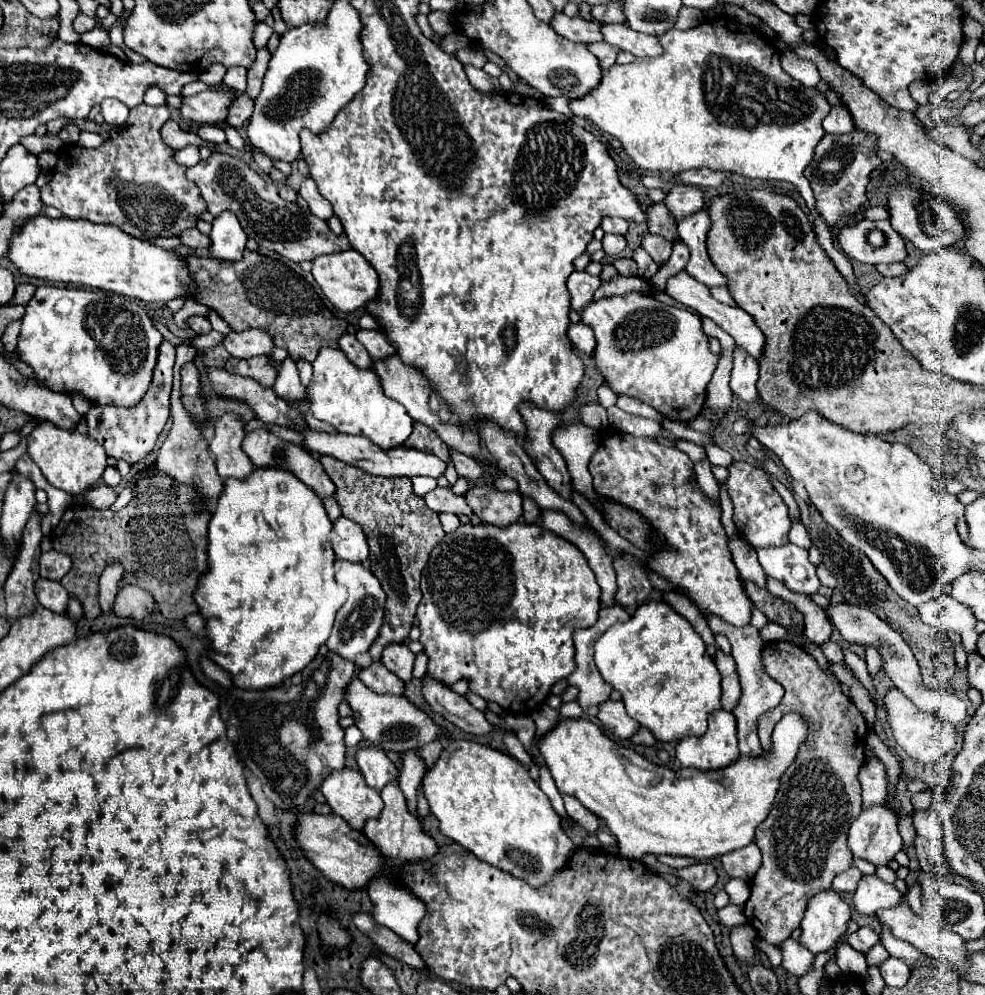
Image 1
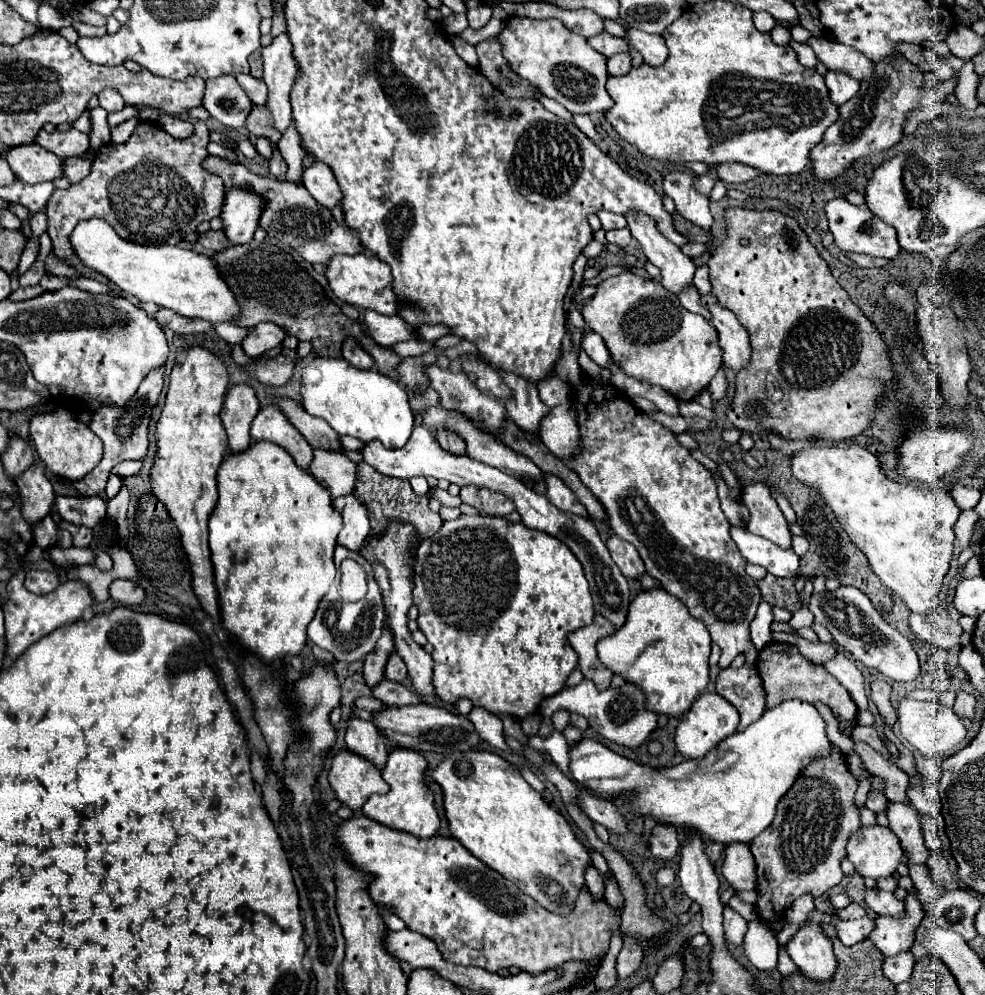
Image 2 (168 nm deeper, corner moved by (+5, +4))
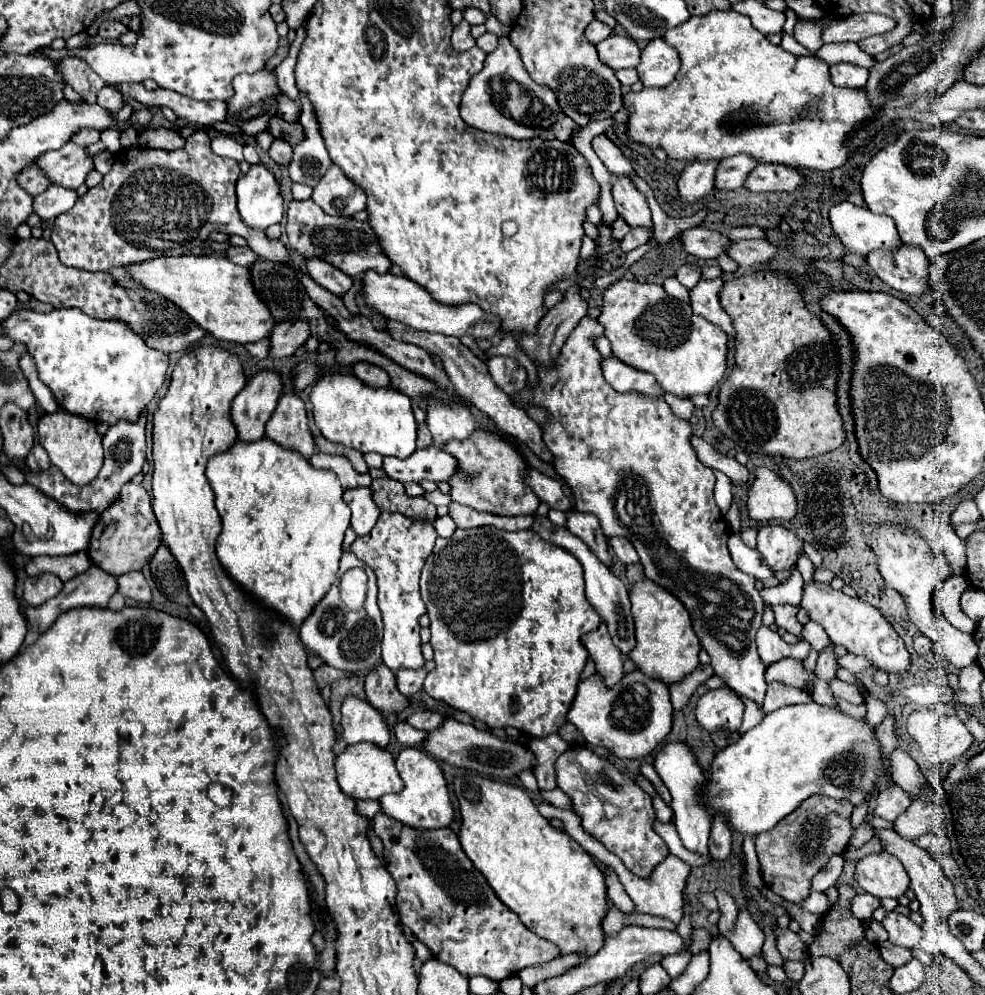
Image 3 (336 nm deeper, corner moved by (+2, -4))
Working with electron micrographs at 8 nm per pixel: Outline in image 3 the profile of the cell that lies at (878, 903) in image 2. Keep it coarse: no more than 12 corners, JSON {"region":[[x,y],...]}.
{"region":[[887,912],[889,942],[913,950],[921,928],[903,914]]}

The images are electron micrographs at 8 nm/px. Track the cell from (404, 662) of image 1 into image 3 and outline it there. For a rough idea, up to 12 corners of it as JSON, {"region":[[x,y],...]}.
{"region":[[433,662],[423,668],[397,672],[397,688],[407,698],[423,688],[427,672]]}

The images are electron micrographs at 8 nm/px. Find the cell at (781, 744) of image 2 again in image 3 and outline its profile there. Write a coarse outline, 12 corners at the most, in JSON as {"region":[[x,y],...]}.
{"region":[[783,706],[721,750],[705,802],[741,834],[893,776],[875,728]]}

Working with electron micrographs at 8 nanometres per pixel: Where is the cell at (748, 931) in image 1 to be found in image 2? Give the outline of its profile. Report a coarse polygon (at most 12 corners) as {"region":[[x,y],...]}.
{"region":[[730,906],[724,908],[724,936],[742,946],[748,922]]}

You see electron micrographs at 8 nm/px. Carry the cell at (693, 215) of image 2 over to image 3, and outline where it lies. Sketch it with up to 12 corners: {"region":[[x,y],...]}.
{"region":[[693,160],[679,176],[685,202],[715,188],[719,160]]}

